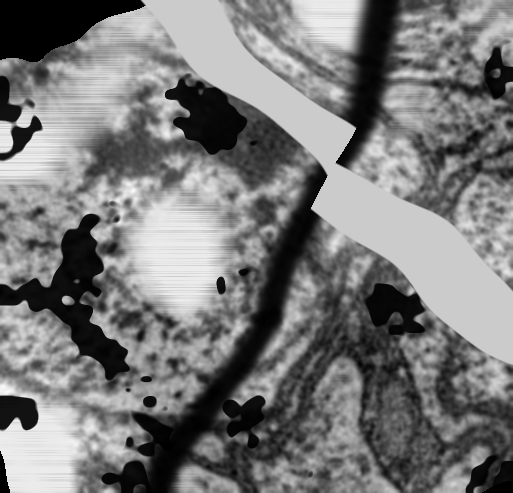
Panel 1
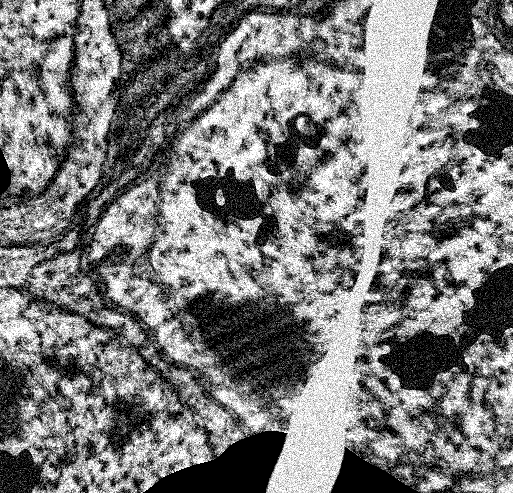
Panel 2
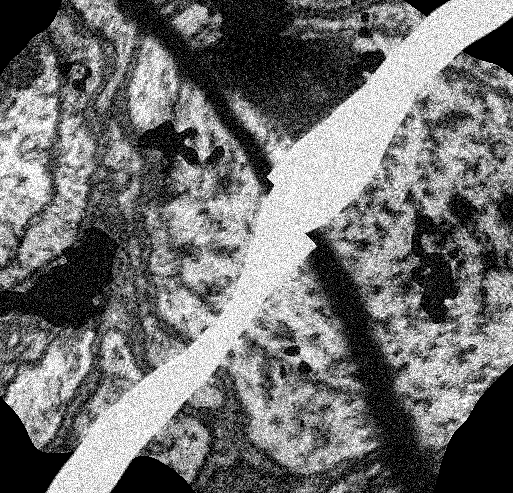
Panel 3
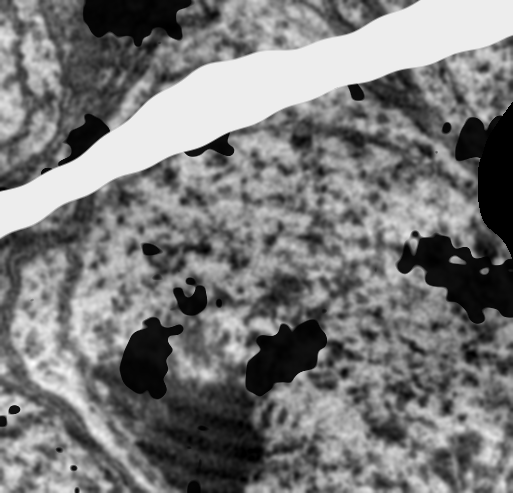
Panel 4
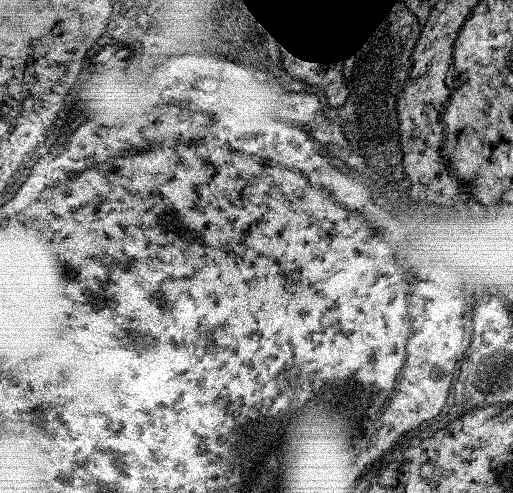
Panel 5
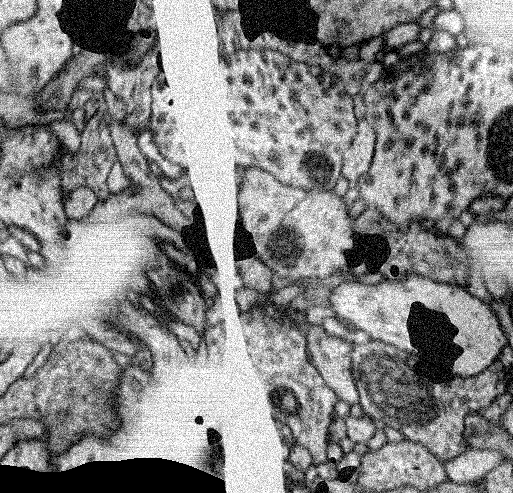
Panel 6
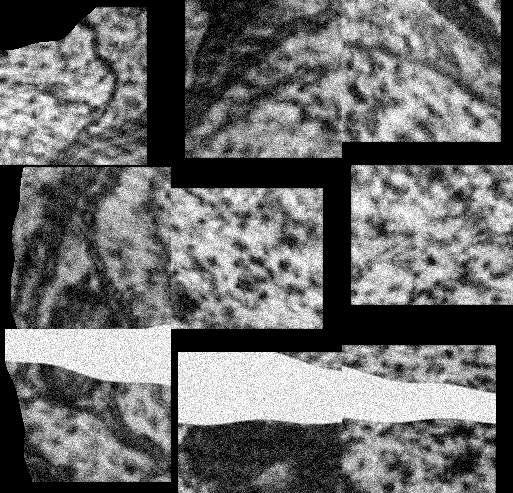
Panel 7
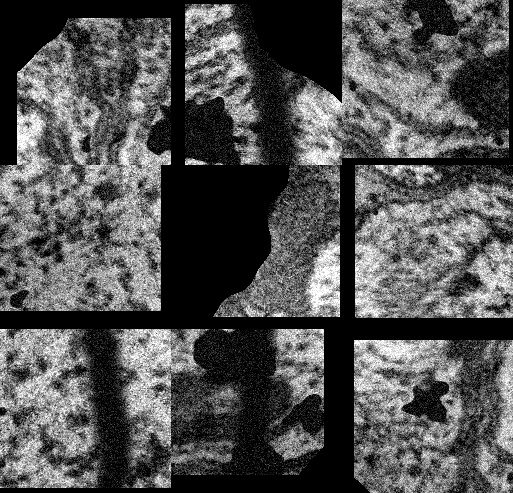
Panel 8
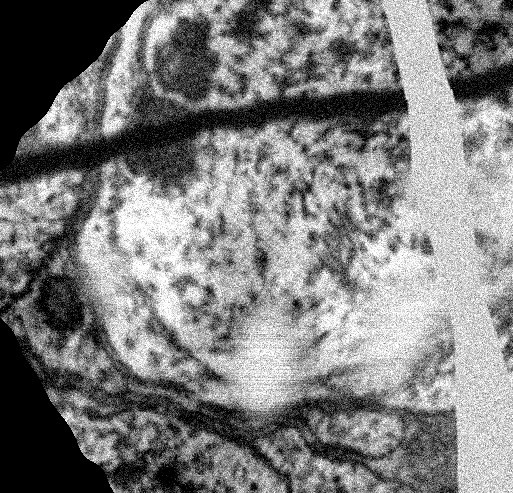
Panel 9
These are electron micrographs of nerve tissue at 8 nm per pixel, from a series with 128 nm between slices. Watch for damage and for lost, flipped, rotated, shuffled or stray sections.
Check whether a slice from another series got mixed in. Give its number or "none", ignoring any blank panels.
6

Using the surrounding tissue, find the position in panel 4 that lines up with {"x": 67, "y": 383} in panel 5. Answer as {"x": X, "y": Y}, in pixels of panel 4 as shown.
{"x": 412, "y": 364}

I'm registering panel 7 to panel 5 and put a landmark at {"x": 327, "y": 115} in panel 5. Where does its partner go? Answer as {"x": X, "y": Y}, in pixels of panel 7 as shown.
{"x": 273, "y": 11}

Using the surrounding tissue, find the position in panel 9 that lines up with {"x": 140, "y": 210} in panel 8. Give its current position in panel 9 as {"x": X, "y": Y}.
{"x": 329, "y": 180}

